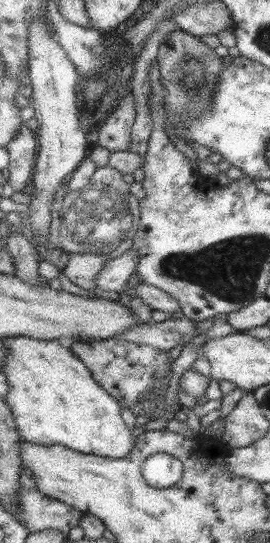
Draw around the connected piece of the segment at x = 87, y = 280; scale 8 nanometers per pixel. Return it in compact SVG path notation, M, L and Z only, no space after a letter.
M70 253L69 261L64 268L65 275L80 288L89 290L99 288L99 273L106 267L112 257L96 257L90 253Z

